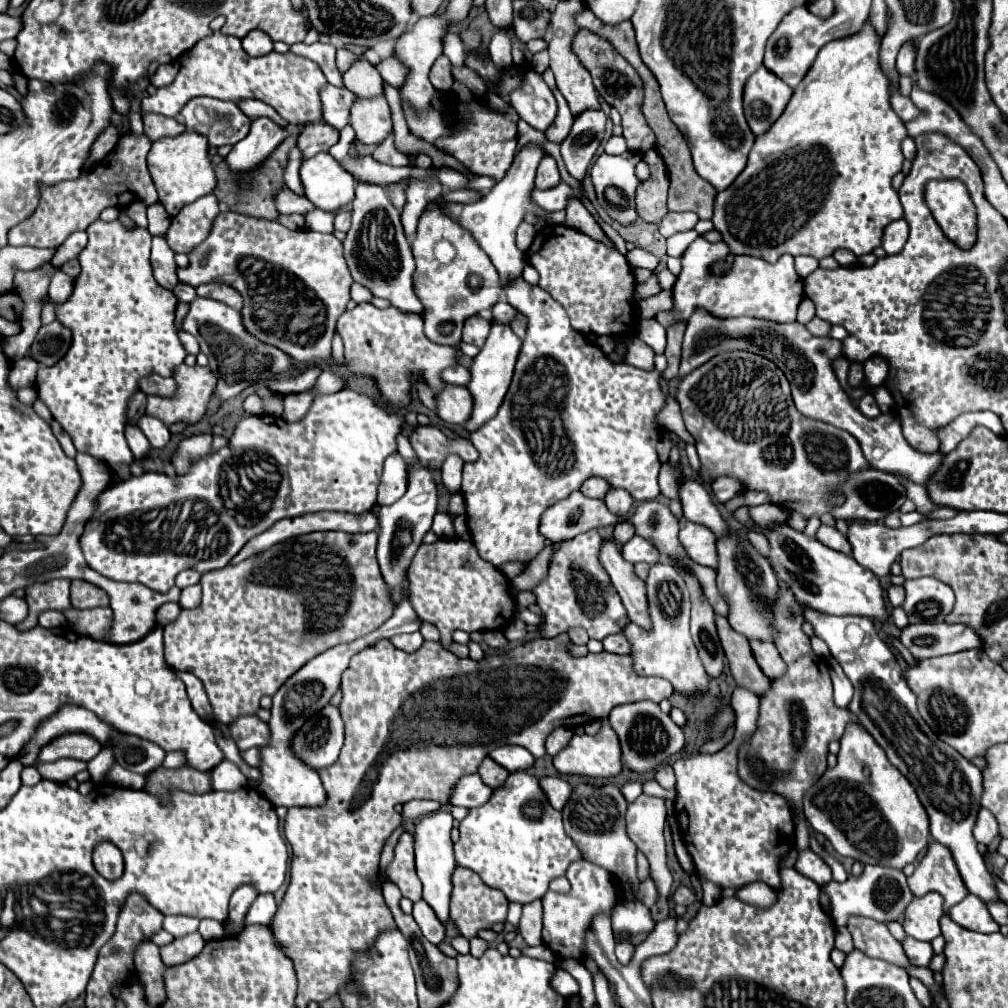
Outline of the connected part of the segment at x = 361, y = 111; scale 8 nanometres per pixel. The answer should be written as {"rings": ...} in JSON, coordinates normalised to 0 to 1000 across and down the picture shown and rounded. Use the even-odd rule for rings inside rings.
{"rings":[[[381,93],[375,95],[373,99],[353,99],[347,107],[347,123],[353,129],[353,139],[361,143],[377,143],[389,133],[389,117],[387,117],[387,107]]]}

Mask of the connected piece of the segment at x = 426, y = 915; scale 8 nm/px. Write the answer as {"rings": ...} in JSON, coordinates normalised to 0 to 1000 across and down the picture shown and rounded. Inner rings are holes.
{"rings":[[[415,893],[411,895],[411,905],[409,909],[413,911],[419,927],[429,935],[429,937],[437,937],[440,933],[440,919],[437,917],[437,913],[433,913],[433,907],[429,905],[429,901],[421,895]]]}

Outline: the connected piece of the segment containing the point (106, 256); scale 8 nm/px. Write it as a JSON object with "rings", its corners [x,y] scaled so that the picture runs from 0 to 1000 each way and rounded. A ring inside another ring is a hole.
{"rings":[[[95,218],[85,226],[85,230],[87,242],[77,254],[81,270],[73,278],[73,288],[67,298],[63,302],[54,302],[56,317],[71,327],[71,341],[58,361],[40,365],[36,375],[36,389],[38,395],[50,405],[52,413],[60,419],[60,423],[71,433],[77,448],[99,454],[107,462],[131,460],[133,454],[125,440],[123,425],[127,419],[127,401],[131,393],[139,389],[139,377],[149,371],[171,373],[173,365],[177,365],[185,355],[185,347],[181,345],[173,325],[177,296],[171,288],[159,284],[153,278],[149,262],[151,232],[145,226],[125,226],[119,218]]]}

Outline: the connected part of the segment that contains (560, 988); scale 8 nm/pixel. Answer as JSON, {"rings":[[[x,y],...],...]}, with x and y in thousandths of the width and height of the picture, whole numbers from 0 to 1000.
{"rings":[[[552,958],[550,968],[548,968],[548,980],[552,984],[556,984],[560,990],[573,986],[573,974],[565,968],[565,964],[562,964],[560,960],[554,960],[554,958]]]}

